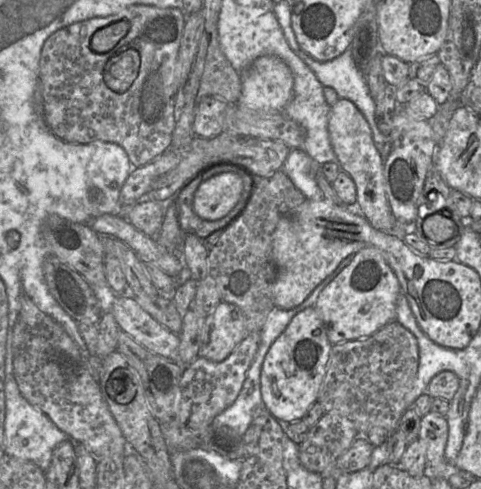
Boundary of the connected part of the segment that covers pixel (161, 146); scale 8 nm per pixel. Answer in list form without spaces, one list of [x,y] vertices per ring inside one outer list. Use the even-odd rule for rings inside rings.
[[[131,5],[121,11],[107,15],[97,16],[78,23],[69,25],[63,29],[58,30],[51,35],[45,42],[40,56],[40,87],[42,91],[42,116],[46,125],[52,130],[52,132],[58,137],[67,141],[75,142],[111,142],[120,145],[127,153],[132,167],[143,166],[155,158],[159,157],[165,151],[171,147],[172,134],[175,127],[175,105],[176,105],[176,94],[177,94],[177,80],[175,77],[175,64],[178,57],[178,51],[180,48],[180,42],[182,39],[184,26],[187,15],[182,9],[176,7],[159,8],[150,5]],[[127,21],[129,23],[129,30],[124,38],[122,38],[117,45],[106,53],[96,53],[91,47],[91,39],[93,34],[99,29],[108,26],[110,24]],[[128,49],[134,49],[139,53],[140,56],[140,69],[137,78],[133,82],[132,86],[124,93],[116,93],[110,90],[103,80],[103,70],[106,63],[114,56],[127,51]]]

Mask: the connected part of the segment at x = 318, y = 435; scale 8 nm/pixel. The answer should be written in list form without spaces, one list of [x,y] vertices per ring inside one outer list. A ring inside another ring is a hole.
[[[326,412],[299,444],[300,463],[309,471],[322,473],[335,464],[358,436],[348,418]]]

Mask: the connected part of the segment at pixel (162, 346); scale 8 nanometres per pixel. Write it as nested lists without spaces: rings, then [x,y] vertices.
[[[108,284],[104,286],[92,286],[92,288],[100,305],[101,315],[103,312],[112,313],[120,329],[134,338],[142,346],[168,359],[178,360],[180,347],[179,334],[173,333],[155,320],[138,304],[131,293],[117,295]]]

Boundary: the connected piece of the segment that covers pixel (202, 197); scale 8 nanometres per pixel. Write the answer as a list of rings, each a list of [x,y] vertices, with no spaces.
[[[233,172],[203,179],[197,187],[193,210],[201,219],[207,221],[216,221],[228,215],[243,192],[241,179]]]

